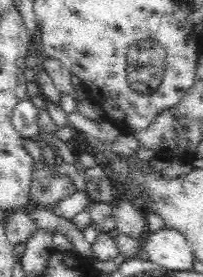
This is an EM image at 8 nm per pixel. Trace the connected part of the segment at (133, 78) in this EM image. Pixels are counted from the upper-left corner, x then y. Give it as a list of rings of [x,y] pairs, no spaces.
[[[153,38],[143,41],[147,43],[139,41],[126,49],[127,80],[134,92],[152,96],[164,77],[166,53],[164,47]]]

